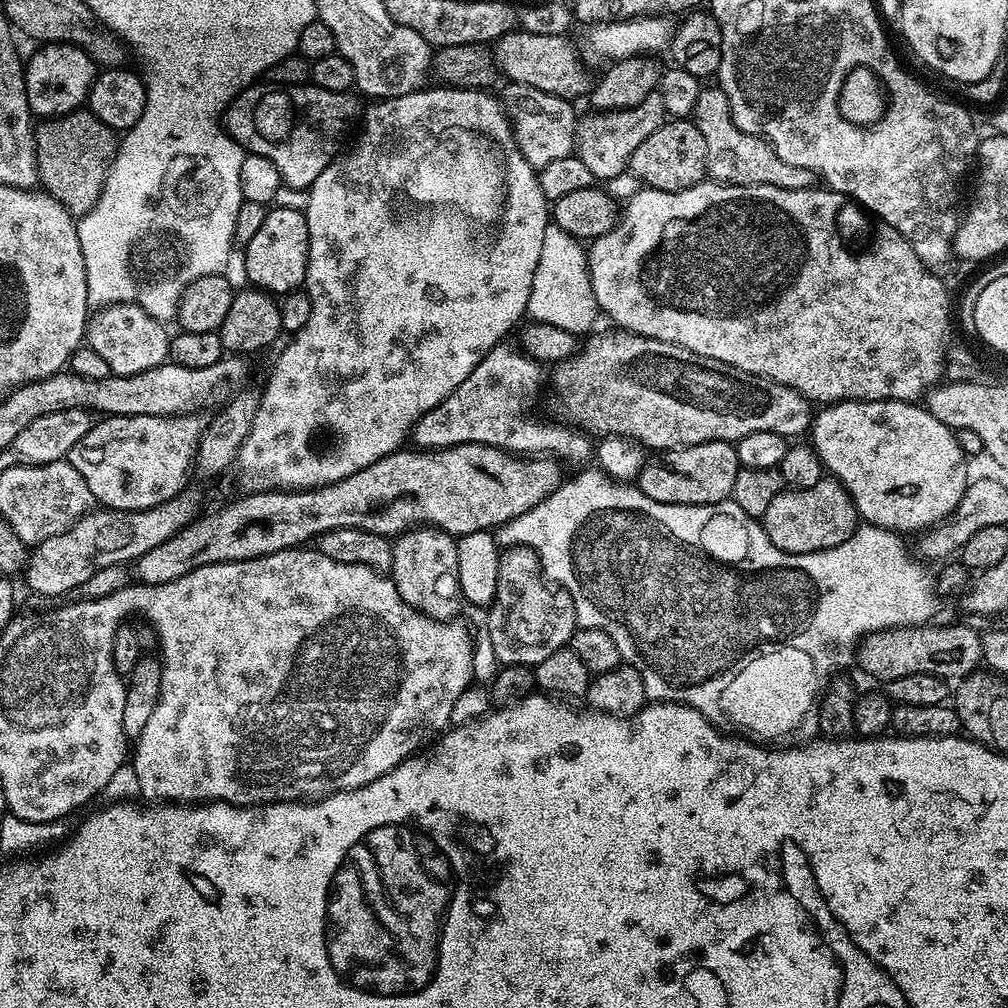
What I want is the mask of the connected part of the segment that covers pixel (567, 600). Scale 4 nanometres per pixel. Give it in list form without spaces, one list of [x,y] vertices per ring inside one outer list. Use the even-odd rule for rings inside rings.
[[[512,546],[501,555],[496,598],[487,609],[490,643],[501,665],[535,666],[546,662],[559,648],[571,645],[578,627],[574,604],[568,592],[552,592],[551,587],[532,549]]]

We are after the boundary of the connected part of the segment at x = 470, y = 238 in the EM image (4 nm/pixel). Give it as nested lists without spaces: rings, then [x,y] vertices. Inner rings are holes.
[[[431,87],[369,103],[372,105],[364,112],[361,136],[353,142],[352,149],[337,154],[326,170],[318,174],[311,188],[307,189],[308,269],[303,287],[310,298],[310,319],[281,350],[268,376],[264,393],[259,393],[250,434],[246,434],[246,442],[242,442],[240,452],[236,455],[235,467],[240,468],[240,484],[245,493],[273,490],[305,492],[311,488],[330,486],[389,456],[403,445],[400,443],[409,437],[418,418],[422,418],[422,414],[438,406],[438,402],[462,386],[470,370],[482,362],[484,355],[494,345],[501,343],[512,327],[515,329],[525,319],[530,302],[530,286],[534,286],[534,270],[538,270],[538,257],[542,254],[542,237],[546,235],[550,223],[550,201],[542,194],[537,169],[526,162],[516,145],[516,134],[501,101],[497,97],[495,100],[491,91]],[[319,428],[329,428],[336,435],[336,445],[329,452],[315,452],[312,449],[312,435]]]

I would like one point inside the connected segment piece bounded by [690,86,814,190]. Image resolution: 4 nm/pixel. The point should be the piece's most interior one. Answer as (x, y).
(734, 157)

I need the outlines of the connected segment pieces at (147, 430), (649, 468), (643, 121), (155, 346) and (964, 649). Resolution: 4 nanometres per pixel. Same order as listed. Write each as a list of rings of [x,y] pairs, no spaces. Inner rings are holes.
[[[192,414],[187,416],[108,416],[107,418],[100,418],[93,423],[92,429],[85,436],[78,438],[78,442],[74,442],[74,446],[68,452],[66,459],[69,464],[74,466],[74,470],[78,470],[78,474],[82,474],[82,478],[86,478],[86,486],[90,486],[90,494],[94,494],[97,505],[113,512],[137,512],[138,510],[153,508],[162,502],[172,500],[185,491],[184,479],[187,478],[188,472],[190,476],[190,469],[194,464],[196,447],[202,431],[201,421],[198,422],[196,419],[197,417]]]
[[[726,440],[691,444],[659,453],[657,460],[649,459],[640,471],[638,487],[646,498],[667,504],[713,504],[731,497],[734,478],[740,473],[735,443]]]
[[[656,90],[643,98],[642,102],[636,106],[630,106],[629,109],[589,115],[585,120],[583,117],[579,121],[574,152],[582,162],[586,162],[590,174],[594,174],[600,182],[615,181],[618,174],[628,171],[628,163],[634,150],[638,150],[638,146],[642,146],[642,142],[646,142],[646,138],[650,138],[654,130],[658,130],[666,123],[663,98]]]
[[[109,304],[89,319],[86,344],[107,363],[111,375],[142,374],[144,370],[150,370],[169,359],[170,332],[164,328],[167,327],[161,321],[146,314],[146,310],[136,304]]]
[[[963,622],[948,624],[945,628],[917,626],[890,628],[885,632],[872,632],[858,649],[858,668],[879,682],[902,678],[906,674],[940,676],[945,682],[959,682],[971,676],[982,664],[981,635],[968,629]]]

